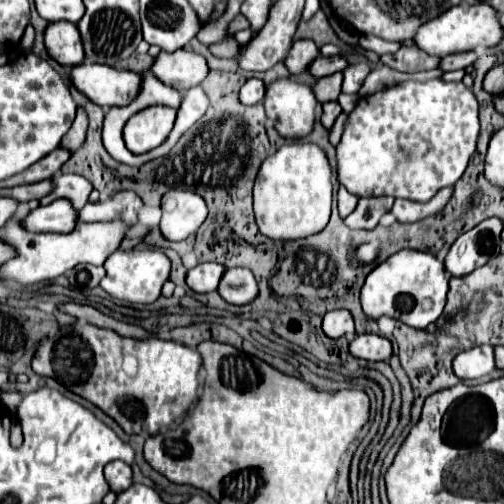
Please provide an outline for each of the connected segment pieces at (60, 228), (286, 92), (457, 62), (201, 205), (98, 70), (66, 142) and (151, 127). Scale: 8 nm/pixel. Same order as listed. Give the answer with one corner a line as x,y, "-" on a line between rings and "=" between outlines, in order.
55,200
49,206
39,206
23,218
29,232
71,232
77,224
77,210
69,200
=
279,78
267,88
265,112
283,138
305,138
315,124
315,94
309,86
=
463,52
463,54
449,54
445,58
441,58
439,62
439,68
443,72
449,72
449,70
459,70
459,68
467,68
475,62
475,52
=
185,190
165,192
161,198
161,210
163,218
159,230
167,240
173,242
185,240
187,236
195,234
207,218
207,206
201,196
=
77,64
71,68
71,84
93,104
103,108
129,104
141,86
141,76
99,64
=
79,108
77,110
77,118
71,126
71,130
67,132
67,136
63,136
61,140
61,148
67,148
69,152
75,152
77,148
83,146
83,140
85,140
85,132
87,132
87,114
=
151,106
127,120
123,138
133,154
143,154
157,148
171,132
177,110
171,106

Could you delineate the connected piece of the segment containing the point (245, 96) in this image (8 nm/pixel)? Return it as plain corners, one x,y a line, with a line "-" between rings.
249,78
241,88
241,102
243,104
257,104
257,102
261,102
263,94
265,94
263,82
259,78

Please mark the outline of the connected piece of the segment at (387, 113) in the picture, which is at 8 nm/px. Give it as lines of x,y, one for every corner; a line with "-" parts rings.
441,78
427,82
401,82
373,96
361,98
349,114
341,142
337,144
337,180
351,194
393,196
417,202
431,200
437,190
453,186
465,172
479,136
479,104
463,82
443,82

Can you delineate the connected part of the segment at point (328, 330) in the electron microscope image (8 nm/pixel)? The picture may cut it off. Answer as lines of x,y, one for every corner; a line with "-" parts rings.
347,310
327,312
323,316
323,332
333,340
349,336
349,334
355,334
355,326
353,326
351,314

